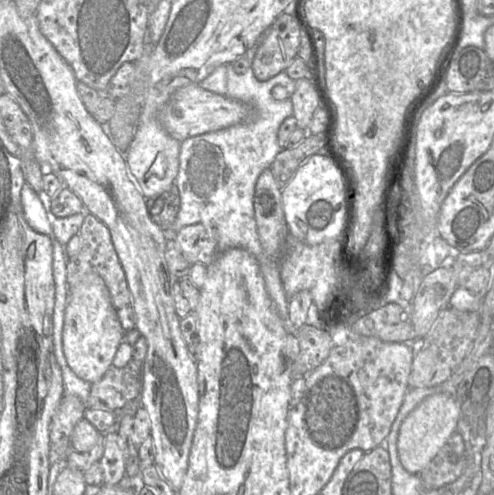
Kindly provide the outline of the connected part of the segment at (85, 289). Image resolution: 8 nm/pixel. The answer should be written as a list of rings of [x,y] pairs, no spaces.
[[[88,272],[75,287],[69,289],[68,285],[68,302],[63,327],[63,352],[69,368],[79,378],[90,384],[99,381],[112,366],[113,358],[123,338],[124,331],[113,307],[109,290],[98,273]]]

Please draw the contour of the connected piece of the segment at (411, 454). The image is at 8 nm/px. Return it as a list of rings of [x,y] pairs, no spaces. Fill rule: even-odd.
[[[439,392],[422,401],[402,422],[397,441],[400,462],[404,469],[418,475],[457,431],[460,406],[454,393]]]

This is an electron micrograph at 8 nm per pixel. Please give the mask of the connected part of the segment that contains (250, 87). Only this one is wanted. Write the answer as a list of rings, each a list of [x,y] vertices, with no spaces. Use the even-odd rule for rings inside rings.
[[[223,64],[218,66],[199,85],[208,91],[248,105],[251,107],[254,116],[246,122],[215,132],[189,137],[181,143],[179,169],[175,179],[175,185],[180,195],[180,208],[171,230],[165,231],[166,241],[169,238],[175,239],[175,234],[183,227],[200,223],[208,229],[212,229],[221,253],[230,248],[242,248],[254,257],[266,254],[259,240],[254,214],[255,186],[259,175],[270,167],[277,154],[283,149],[278,142],[278,131],[283,121],[293,116],[291,95],[296,89],[296,80],[290,78],[286,71],[282,71],[269,80],[259,81],[255,77],[252,67],[244,73],[237,73],[232,64]],[[278,85],[286,88],[288,98],[277,100],[272,96],[272,89]]]

